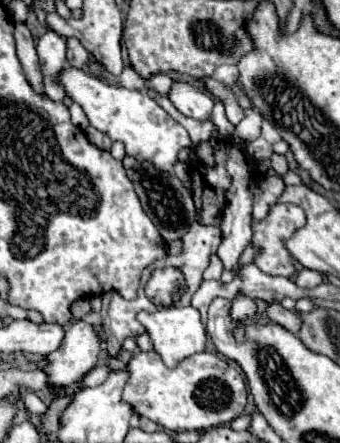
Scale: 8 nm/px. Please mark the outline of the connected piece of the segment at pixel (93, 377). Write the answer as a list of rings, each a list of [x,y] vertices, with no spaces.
[[[95,366],[85,378],[83,378],[83,386],[95,386],[95,384],[101,384],[105,382],[109,374],[109,368],[107,366]]]

